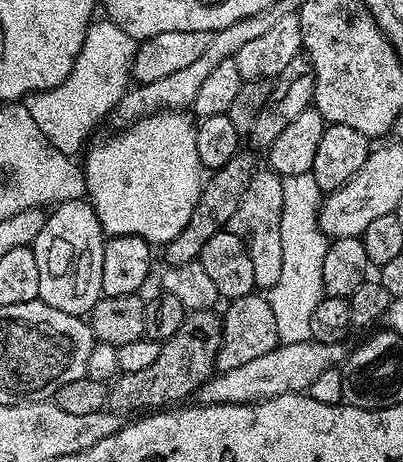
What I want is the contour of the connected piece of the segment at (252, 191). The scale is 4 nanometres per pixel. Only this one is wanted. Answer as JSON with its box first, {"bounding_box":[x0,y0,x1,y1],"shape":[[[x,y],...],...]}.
{"bounding_box":[228,171,284,291],"shape":[[[273,171],[255,173],[236,215],[232,215],[228,229],[245,240],[248,259],[252,259],[252,279],[255,290],[268,291],[276,287],[280,280],[280,271],[284,268],[284,243],[280,243],[280,219],[284,207],[284,187],[282,178]]]}

